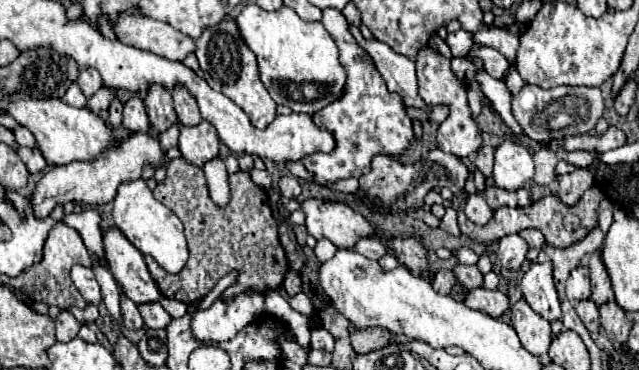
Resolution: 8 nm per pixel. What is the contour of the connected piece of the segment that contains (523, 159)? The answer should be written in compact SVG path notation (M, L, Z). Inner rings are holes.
M506 141L496 149L492 179L500 189L516 191L528 185L532 177L534 177L534 161L532 153L526 147Z

